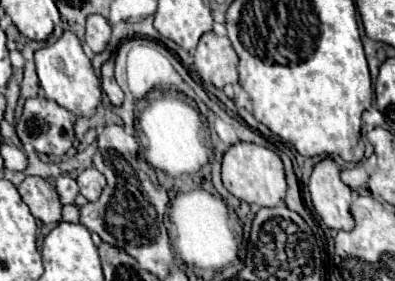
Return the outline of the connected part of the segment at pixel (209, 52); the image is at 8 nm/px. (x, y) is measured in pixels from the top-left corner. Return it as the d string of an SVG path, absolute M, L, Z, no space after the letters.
M214 31L204 33L194 53L194 65L202 81L222 89L228 83L238 83L238 55L228 37Z

